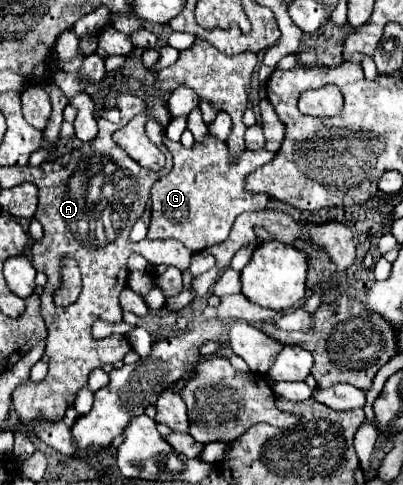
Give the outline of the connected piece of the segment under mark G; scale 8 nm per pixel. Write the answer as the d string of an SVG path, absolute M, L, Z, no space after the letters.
M207 136L203 142L195 142L195 148L187 150L181 142L163 140L165 146L173 154L173 170L157 180L151 188L151 224L149 224L149 240L165 240L175 238L187 250L199 252L211 246L217 246L227 240L235 218L243 212L259 212L265 210L269 196L255 194L245 188L245 180L251 172L269 164L275 158L275 152L269 150L245 150L241 156L241 164L229 164L227 144Z

